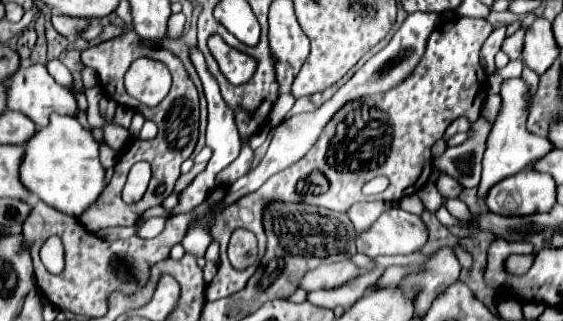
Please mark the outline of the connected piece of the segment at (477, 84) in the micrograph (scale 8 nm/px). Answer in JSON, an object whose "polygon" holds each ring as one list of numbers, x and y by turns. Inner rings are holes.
{"polygon":[[453,17,443,21,443,27,437,27,429,35,423,59,403,83,395,85,385,95,363,95,363,99,345,103,345,107,341,107,335,113,335,119,327,125,329,129,325,129,317,139,317,145,303,159,299,159,299,163,271,175,271,179,267,179,259,191,249,193,227,207,213,225,213,237,221,241,221,251,217,275,207,285,207,301,223,299,231,295,231,291,241,291,245,287,249,273,241,273,239,269,231,267,227,259,229,237,235,229,247,227,247,231,257,235,259,255,263,255,265,233,261,225,261,211,267,201,305,201,309,205,345,213,353,203,367,201,361,187,377,175,385,175,391,181,391,193,383,193,383,201,389,203,415,193,417,185,421,189,431,175,431,147,443,137,449,123,459,115,467,117,469,121,477,121,481,115,481,107,487,97,487,81,483,69,479,69,477,79,479,49,491,31,493,27,485,19],[315,171,323,173,327,183,317,185,313,179,307,179]]}

